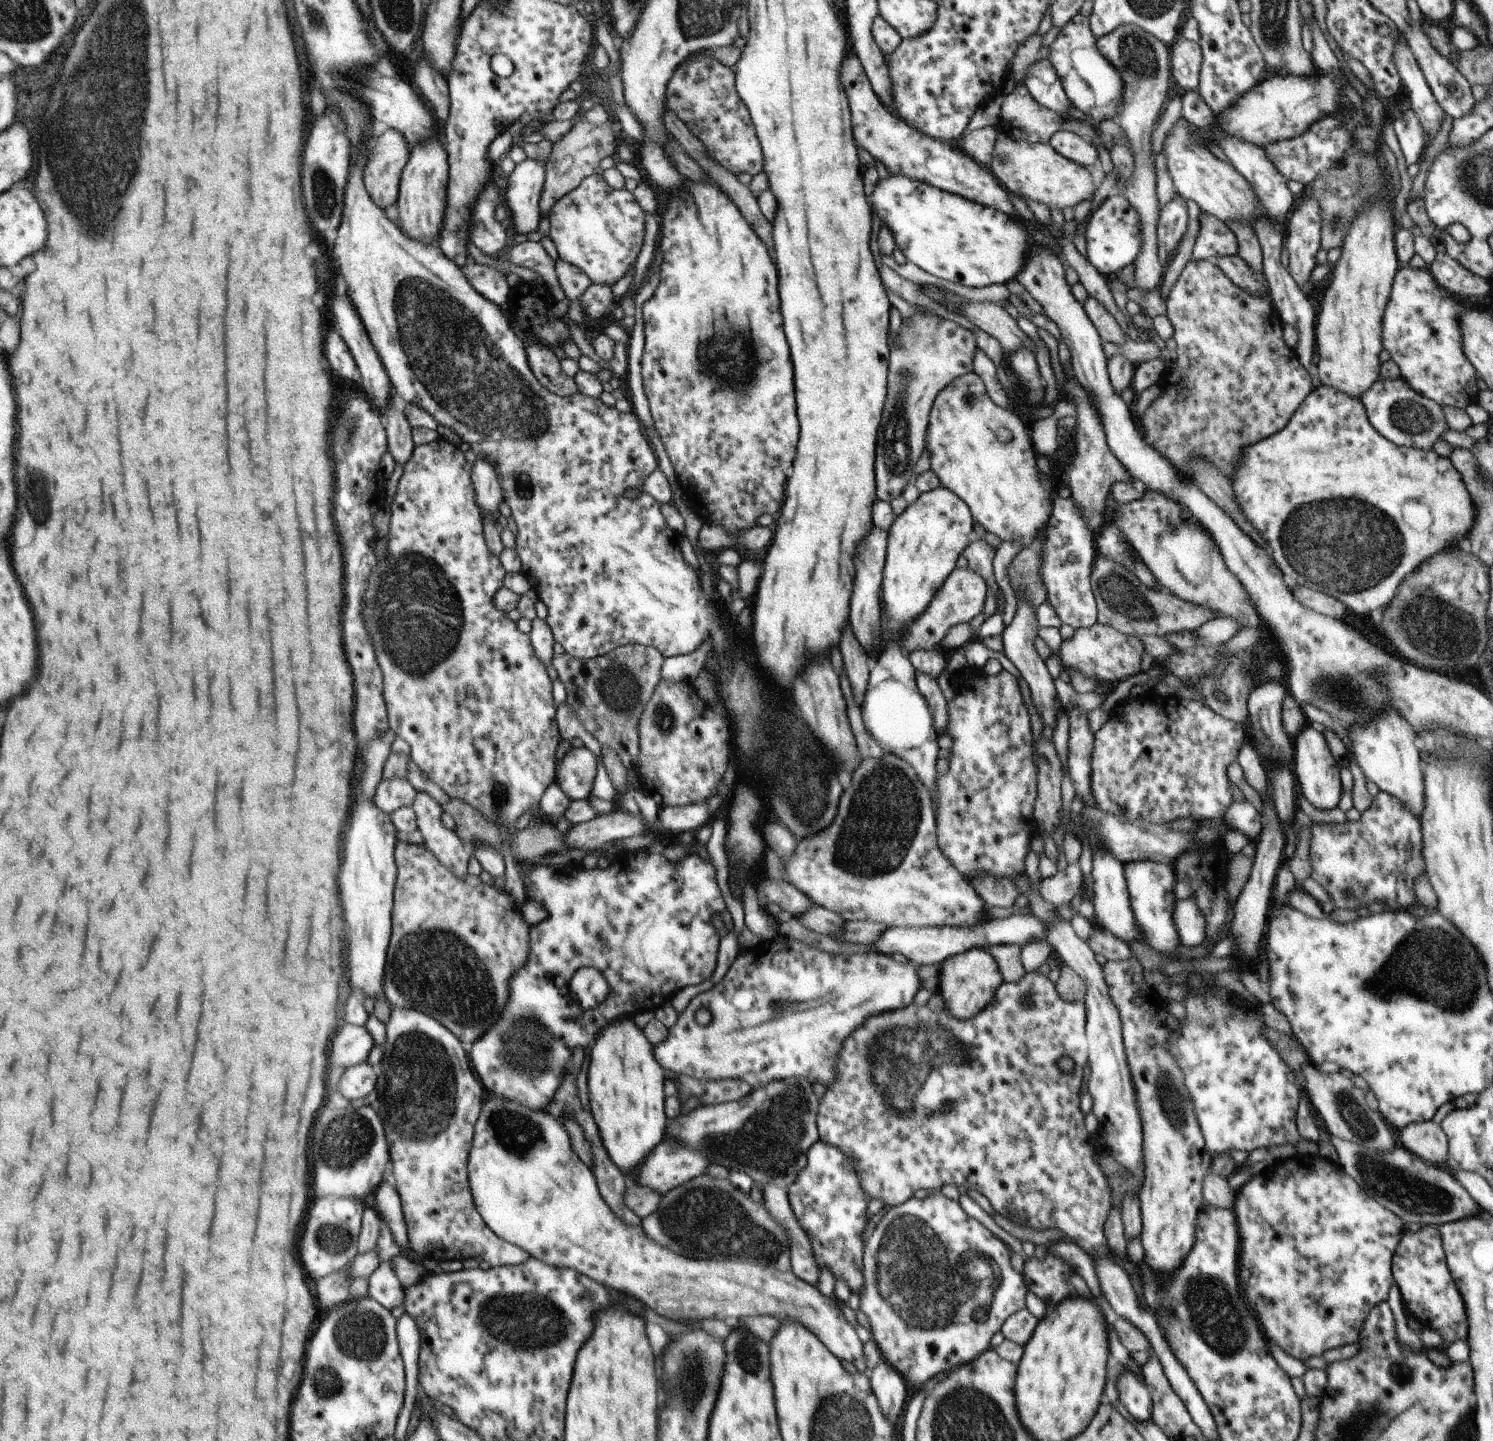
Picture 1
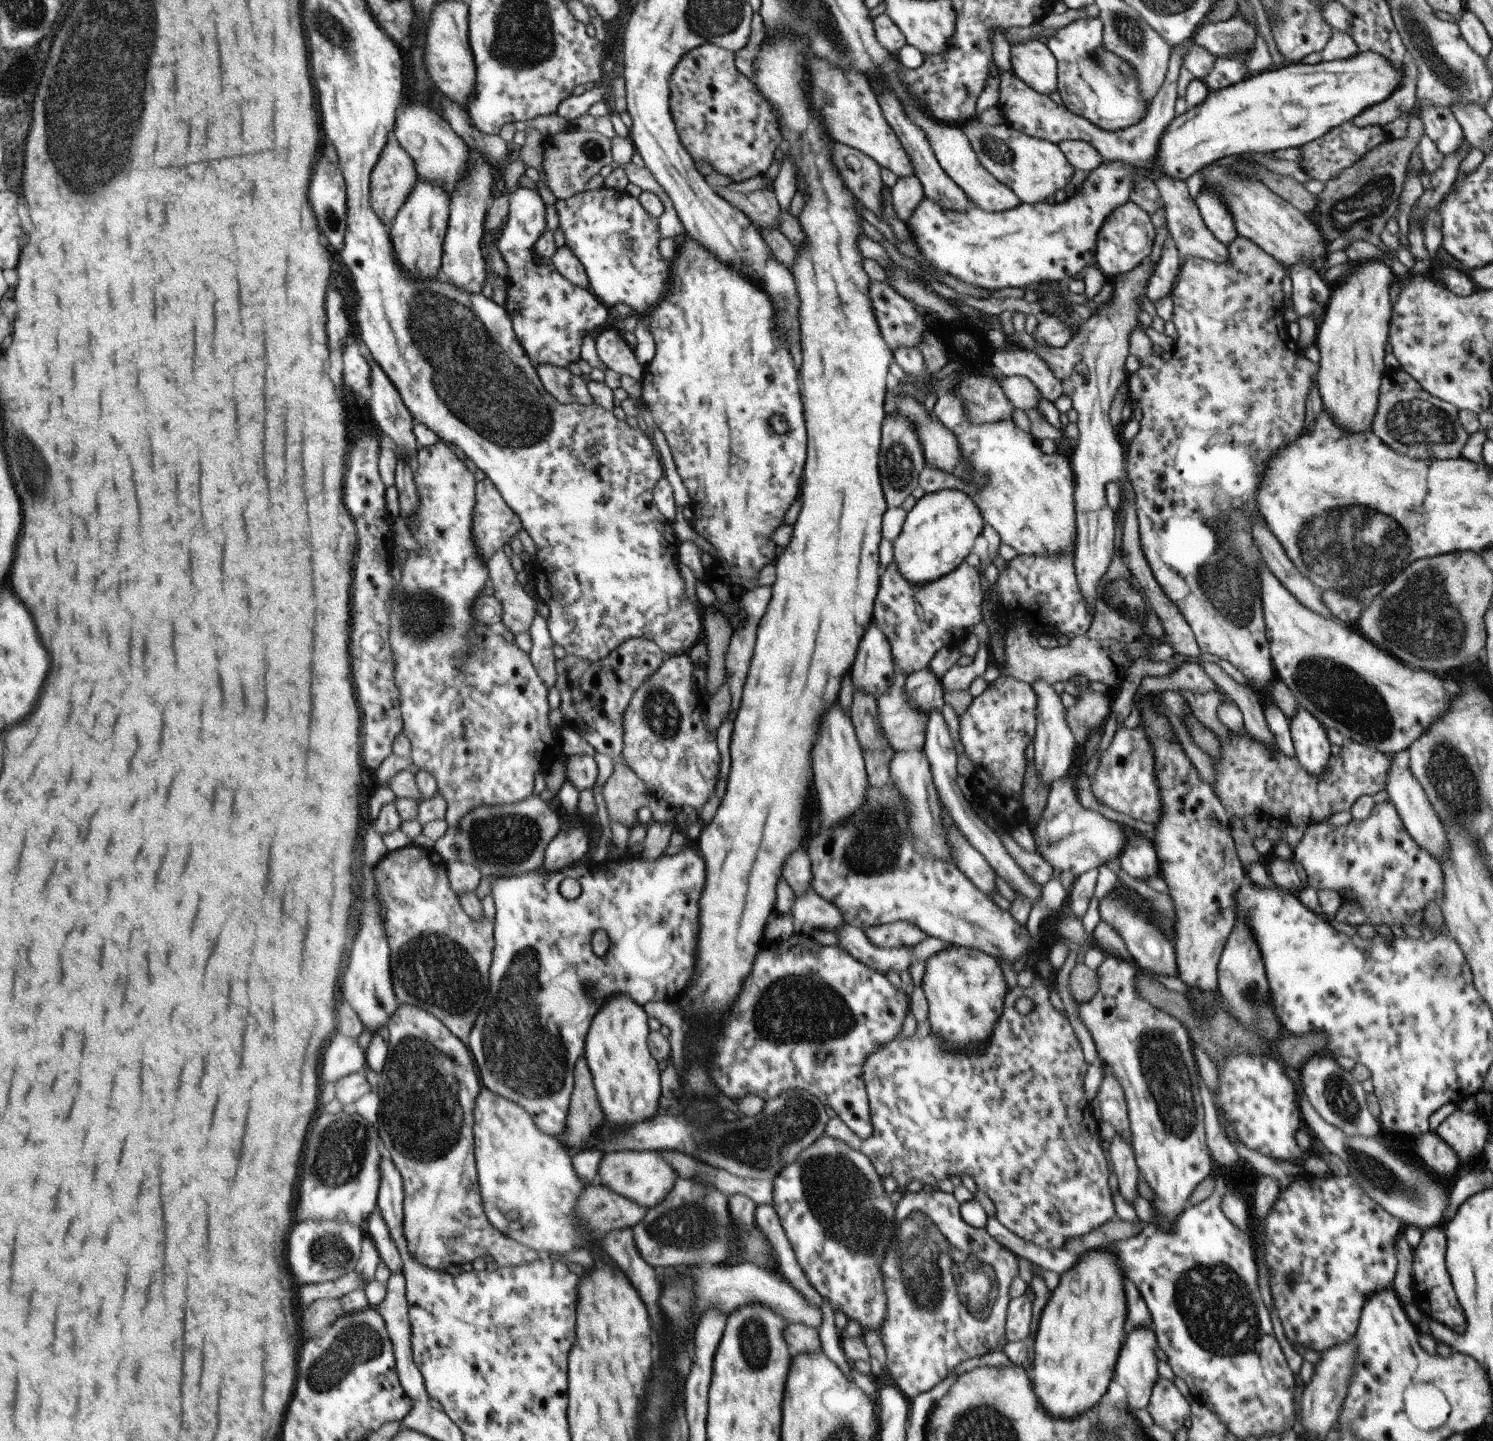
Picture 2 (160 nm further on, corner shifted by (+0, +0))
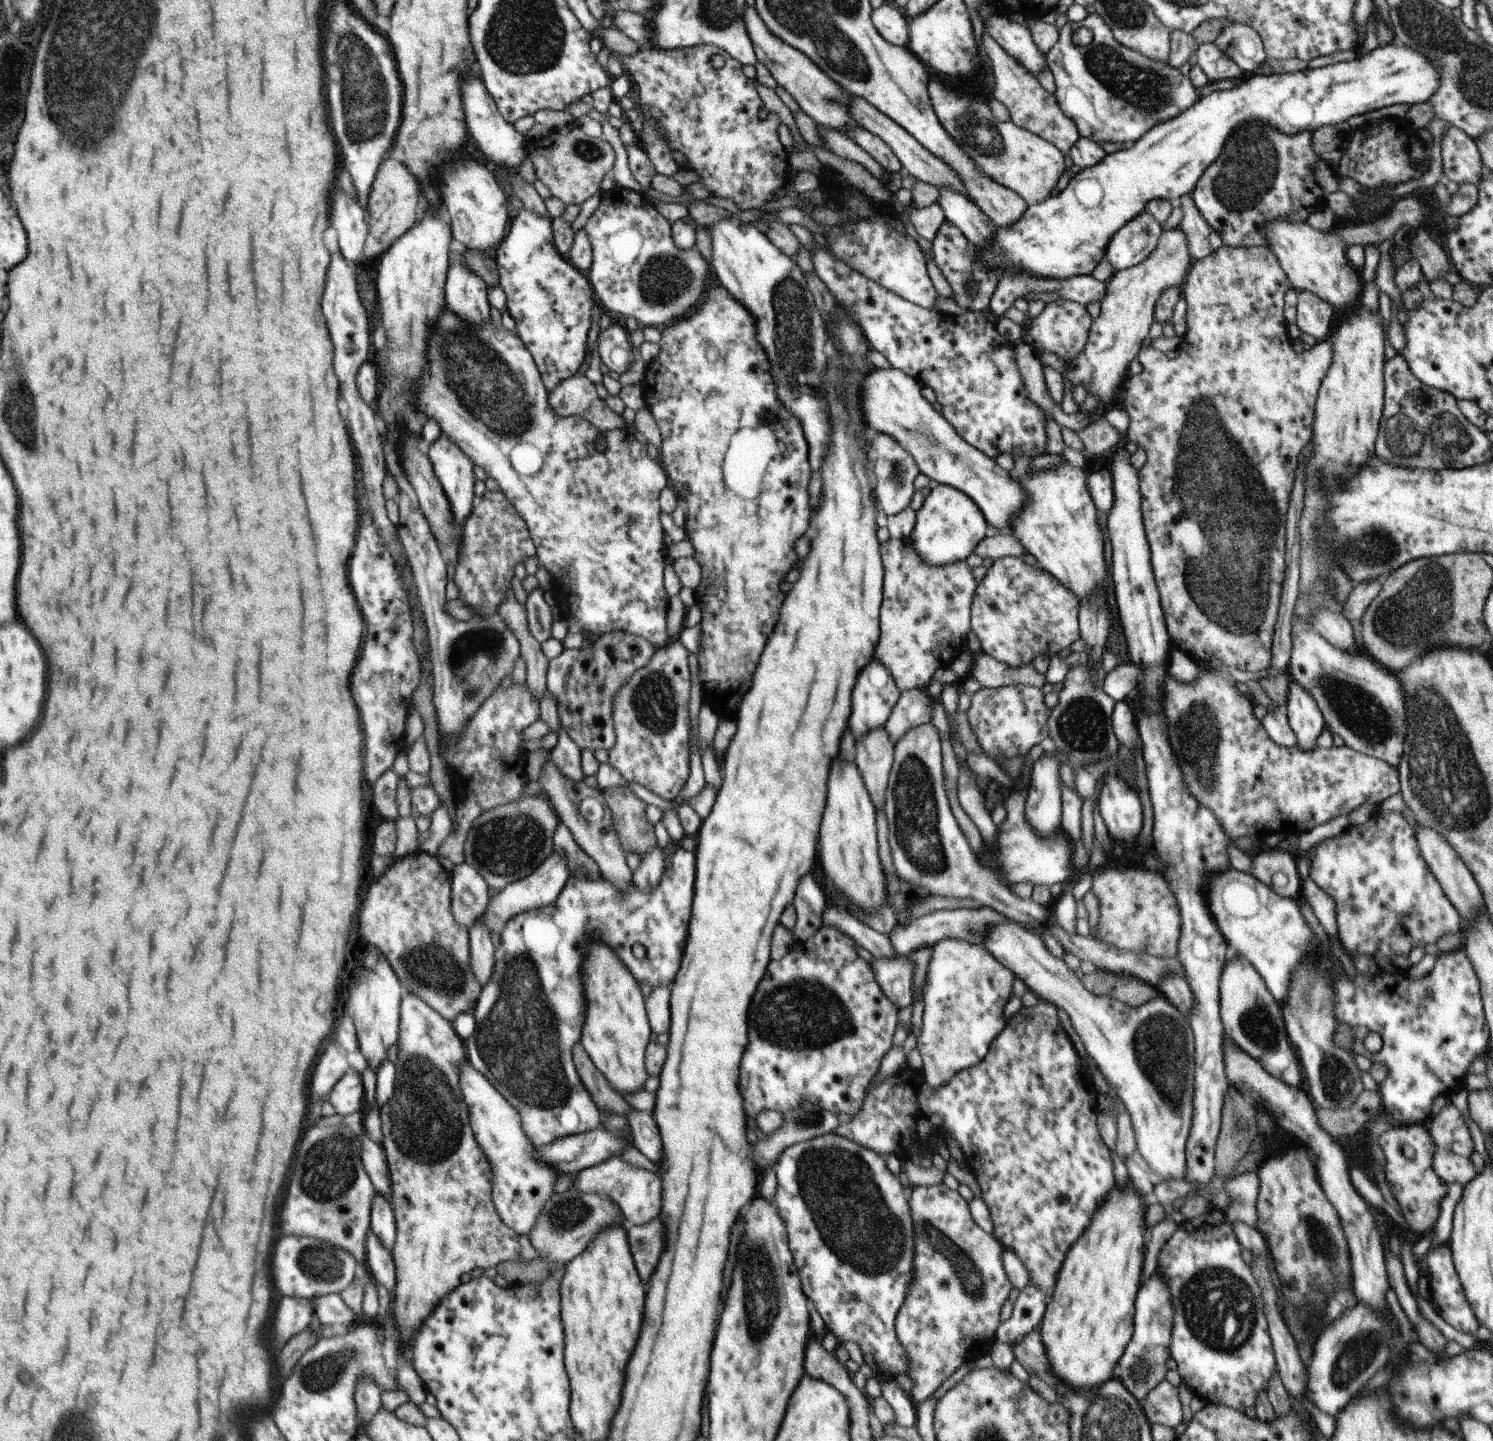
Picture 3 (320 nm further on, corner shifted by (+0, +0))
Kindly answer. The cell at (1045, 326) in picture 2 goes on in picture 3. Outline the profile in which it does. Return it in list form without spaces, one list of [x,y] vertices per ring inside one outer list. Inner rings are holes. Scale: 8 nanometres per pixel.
[[[1065,299],[1051,300],[1044,306],[1039,315],[1032,319],[1029,326],[1029,338],[1036,356],[1042,364],[1051,366],[1062,376],[1068,370],[1068,363],[1084,349],[1092,318],[1087,309],[1076,302]]]

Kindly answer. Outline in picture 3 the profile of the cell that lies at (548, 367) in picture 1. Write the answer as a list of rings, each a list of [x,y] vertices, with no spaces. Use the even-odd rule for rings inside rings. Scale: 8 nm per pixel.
[[[573,374],[548,394],[548,403],[555,416],[581,417],[600,431],[623,429],[624,420],[599,399],[594,384],[582,375]]]

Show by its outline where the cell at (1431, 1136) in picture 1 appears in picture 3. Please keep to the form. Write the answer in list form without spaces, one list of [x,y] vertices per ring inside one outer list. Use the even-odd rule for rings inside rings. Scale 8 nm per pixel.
[[[1436,1148],[1432,1156],[1431,1166],[1435,1174],[1446,1185],[1457,1183],[1465,1186],[1473,1177],[1477,1176],[1469,1158],[1448,1150]]]

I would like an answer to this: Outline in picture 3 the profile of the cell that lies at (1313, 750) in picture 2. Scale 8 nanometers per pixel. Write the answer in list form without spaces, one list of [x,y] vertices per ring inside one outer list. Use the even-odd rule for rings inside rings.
[[[1290,682],[1283,711],[1295,735],[1296,746],[1304,751],[1314,749],[1315,738],[1325,728],[1325,724],[1312,696],[1297,683]]]

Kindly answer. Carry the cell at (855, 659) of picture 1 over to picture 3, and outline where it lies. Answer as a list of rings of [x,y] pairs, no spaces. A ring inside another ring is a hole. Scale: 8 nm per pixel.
[[[881,726],[867,731],[854,742],[855,758],[868,799],[875,810],[884,812],[884,794],[892,765],[893,745]]]

